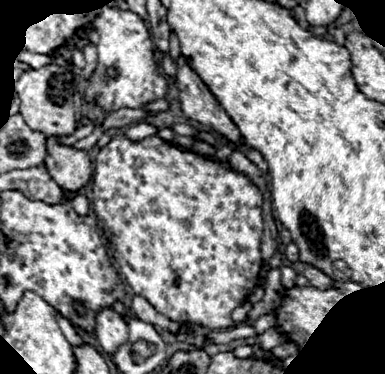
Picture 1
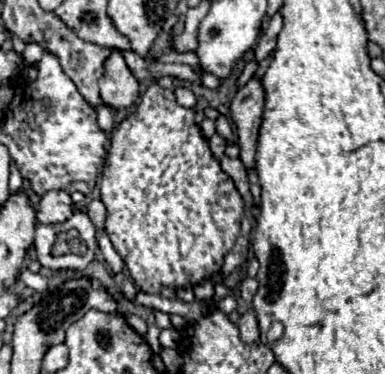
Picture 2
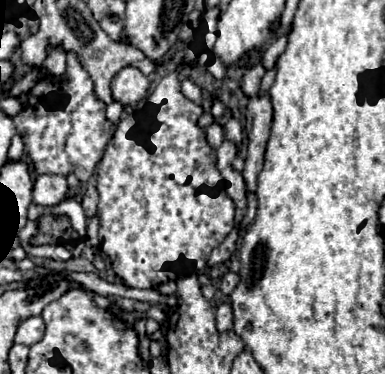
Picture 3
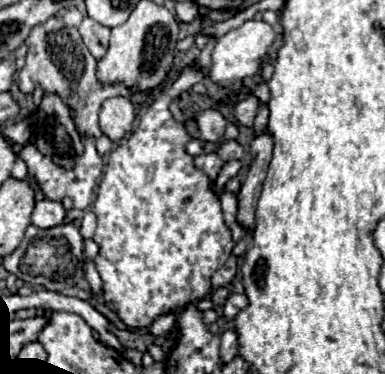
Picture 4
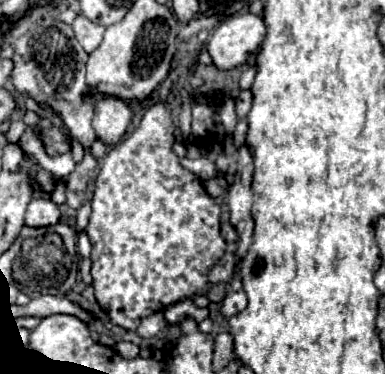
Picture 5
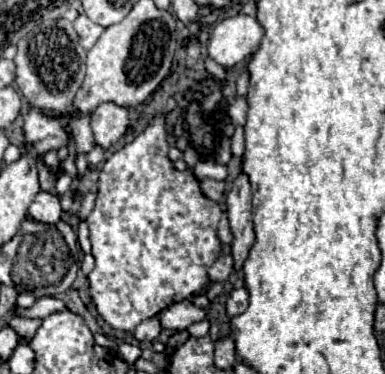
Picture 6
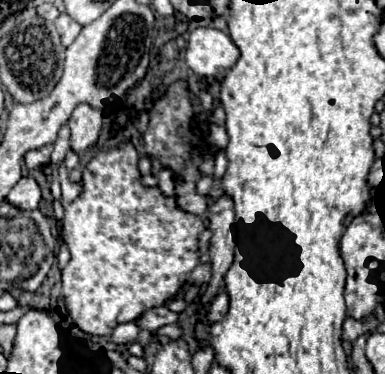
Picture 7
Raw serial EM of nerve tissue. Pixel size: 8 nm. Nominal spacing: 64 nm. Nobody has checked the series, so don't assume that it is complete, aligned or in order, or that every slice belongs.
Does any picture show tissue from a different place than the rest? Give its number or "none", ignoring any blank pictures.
none

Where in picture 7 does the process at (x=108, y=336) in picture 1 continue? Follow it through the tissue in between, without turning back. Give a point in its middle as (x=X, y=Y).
(x=26, y=195)

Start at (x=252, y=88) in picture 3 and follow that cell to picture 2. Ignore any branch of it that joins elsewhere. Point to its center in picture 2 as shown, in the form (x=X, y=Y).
(x=252, y=67)

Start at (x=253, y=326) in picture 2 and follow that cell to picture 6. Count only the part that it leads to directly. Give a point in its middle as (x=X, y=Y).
(x=226, y=359)

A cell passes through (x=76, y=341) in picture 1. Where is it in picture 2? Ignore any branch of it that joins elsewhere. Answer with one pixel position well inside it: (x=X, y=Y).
(x=16, y=182)

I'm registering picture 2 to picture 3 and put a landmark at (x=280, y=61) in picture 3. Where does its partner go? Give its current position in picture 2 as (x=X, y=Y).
(x=266, y=60)

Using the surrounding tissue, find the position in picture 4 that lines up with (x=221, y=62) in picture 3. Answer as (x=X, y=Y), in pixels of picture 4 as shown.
(x=215, y=93)

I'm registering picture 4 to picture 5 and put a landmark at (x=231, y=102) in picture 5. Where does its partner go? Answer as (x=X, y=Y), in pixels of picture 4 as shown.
(x=245, y=104)

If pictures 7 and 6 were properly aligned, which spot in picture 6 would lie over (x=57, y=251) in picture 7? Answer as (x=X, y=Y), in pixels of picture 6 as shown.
(x=83, y=255)

